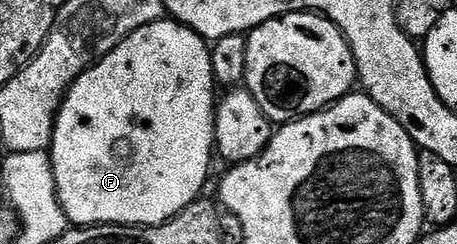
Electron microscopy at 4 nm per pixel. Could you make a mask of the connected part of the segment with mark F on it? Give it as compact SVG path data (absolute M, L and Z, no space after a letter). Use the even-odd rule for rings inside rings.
M160 20L148 26L137 28L137 32L133 32L125 40L121 40L121 44L114 46L105 57L100 58L95 65L84 70L81 77L67 91L63 99L63 104L59 107L58 114L55 115L55 135L51 141L51 149L49 151L51 163L53 164L53 172L55 173L57 196L59 197L59 203L65 212L68 223L75 228L82 228L84 226L159 226L162 222L167 222L170 218L175 218L186 206L196 201L202 195L199 193L202 192L203 185L207 182L207 173L211 170L211 154L213 158L213 151L215 150L215 107L217 105L217 93L215 94L215 90L217 91L217 83L213 76L213 64L211 63L211 52L208 43L200 34L196 34L194 30L190 30L182 22L176 22L174 20Z

